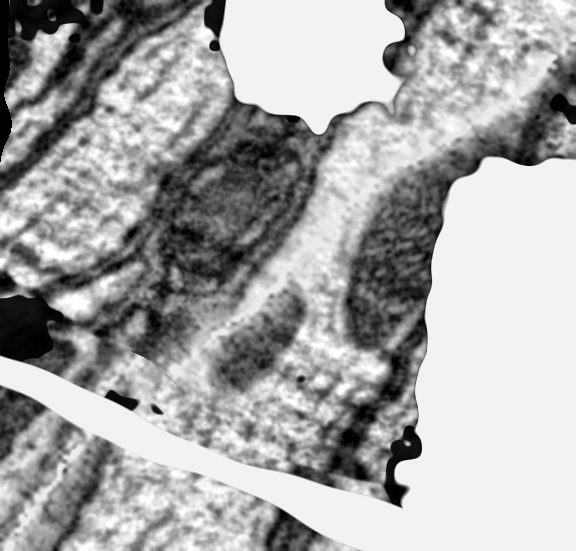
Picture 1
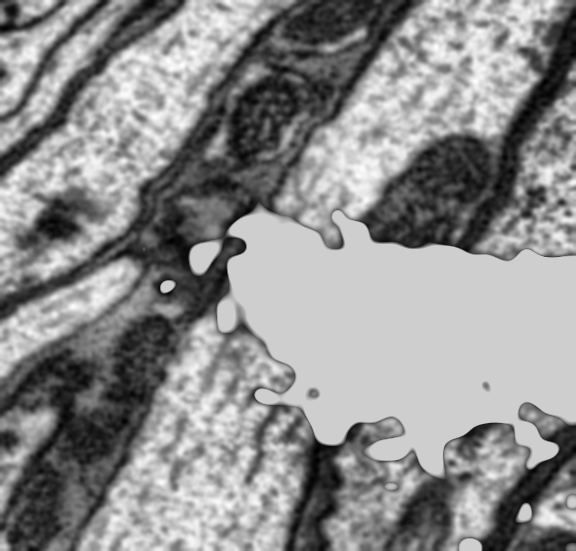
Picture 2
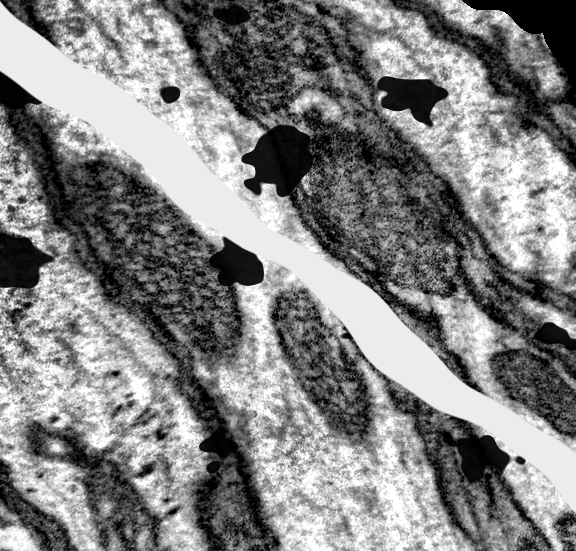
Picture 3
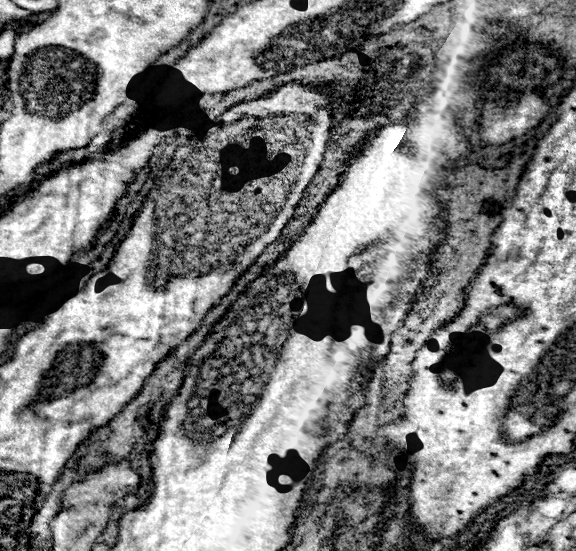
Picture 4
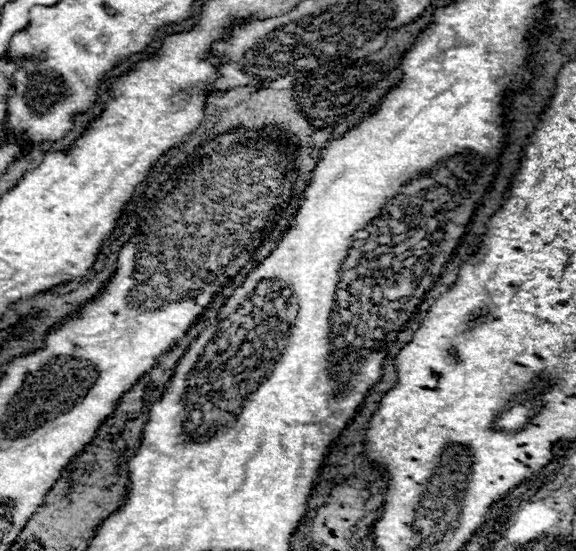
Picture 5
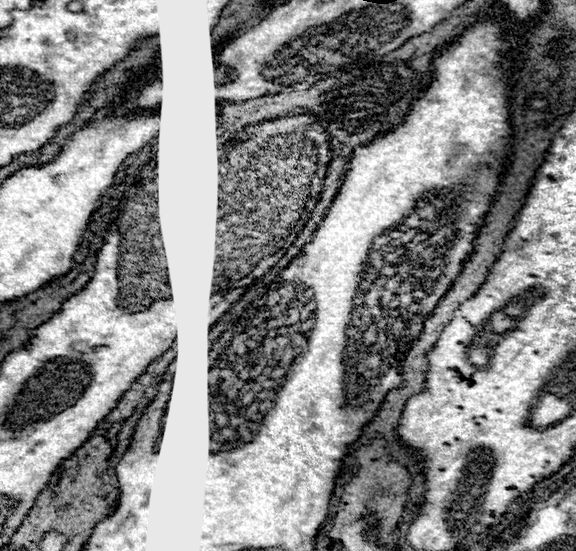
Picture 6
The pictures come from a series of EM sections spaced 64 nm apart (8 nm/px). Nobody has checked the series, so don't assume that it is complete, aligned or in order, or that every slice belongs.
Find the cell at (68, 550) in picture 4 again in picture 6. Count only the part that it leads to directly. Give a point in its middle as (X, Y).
(51, 545)

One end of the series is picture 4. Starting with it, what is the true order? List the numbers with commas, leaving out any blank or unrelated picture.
4, 6, 5, 3, 1, 2

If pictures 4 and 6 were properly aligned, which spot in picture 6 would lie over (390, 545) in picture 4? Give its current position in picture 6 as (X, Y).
(420, 527)

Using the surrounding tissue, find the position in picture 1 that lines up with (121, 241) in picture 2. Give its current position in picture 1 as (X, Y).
(147, 227)

